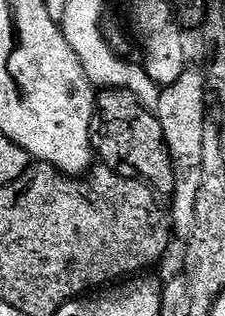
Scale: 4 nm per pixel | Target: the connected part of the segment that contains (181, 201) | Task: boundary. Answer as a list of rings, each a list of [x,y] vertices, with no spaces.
[[[187,68],[170,86],[161,87],[158,96],[157,116],[160,128],[164,128],[164,140],[172,156],[172,168],[176,176],[172,201],[168,214],[172,219],[172,230],[182,240],[189,239],[196,220],[196,192],[200,192],[202,165],[204,164],[204,132],[206,119],[206,96],[208,97],[207,75],[202,70]]]

